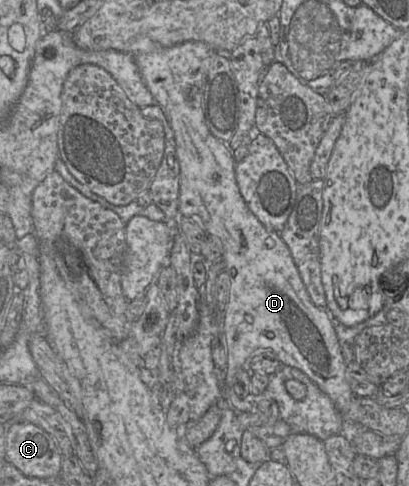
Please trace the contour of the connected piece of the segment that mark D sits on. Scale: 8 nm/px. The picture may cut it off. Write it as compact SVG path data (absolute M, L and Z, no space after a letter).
M192 40L192 41L186 41L174 45L172 47L162 47L160 45L157 45L156 48L151 52L145 52L145 53L134 52L131 54L133 54L134 56L135 63L138 67L138 70L140 72L140 75L145 85L151 92L156 103L160 105L161 108L163 109L170 123L170 126L174 132L174 138L176 144L175 150L180 166L180 190L179 190L179 206L178 206L179 213L180 215L191 216L196 218L200 222L200 224L202 225L202 227L204 228L204 230L208 235L213 235L218 237L222 243L222 248L223 248L222 259L224 261L224 270L228 273L230 277L230 290L228 295L228 302L224 310L224 333L225 333L225 340L227 345L227 364L225 369L221 370L219 373L219 384L222 386L222 390L224 386L232 386L233 380L237 372L241 368L246 366L246 361L249 359L249 357L252 354L258 352L259 350L271 350L277 355L282 365L299 369L300 371L305 373L319 387L319 389L322 392L328 395L328 397L334 403L336 409L340 412L344 422L358 423L358 422L353 422L350 419L351 402L353 400L353 397L356 395L352 392L346 380L347 364L343 359L340 344L335 332L333 318L331 317L327 309L320 308L312 302L310 296L307 293L305 285L300 277L297 266L295 265L294 260L291 256L290 250L288 249L287 245L280 237L280 234L276 231L266 229L264 225L261 224L261 222L257 219L257 217L250 211L250 209L246 205L244 199L242 198L239 192L239 188L236 183L236 176L235 176L236 162L233 159L232 150L229 148L227 143L222 142L218 140L216 137L214 137L206 125L205 116L203 112L203 93L204 93L204 86L207 79L207 72L210 65L210 59L215 52L216 51L206 43Z

